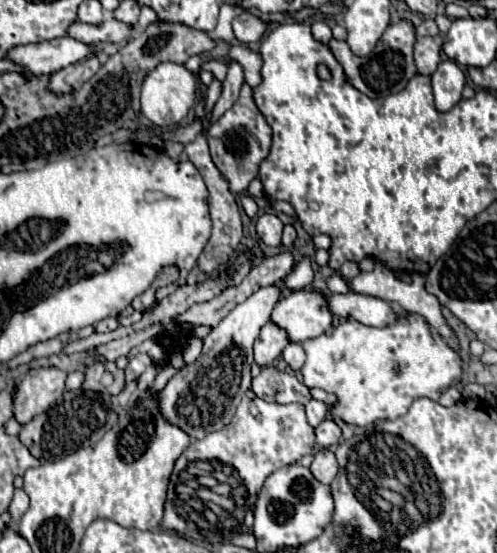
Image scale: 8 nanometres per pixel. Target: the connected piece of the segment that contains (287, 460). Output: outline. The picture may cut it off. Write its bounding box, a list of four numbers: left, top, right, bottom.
[178,390,314,508]

